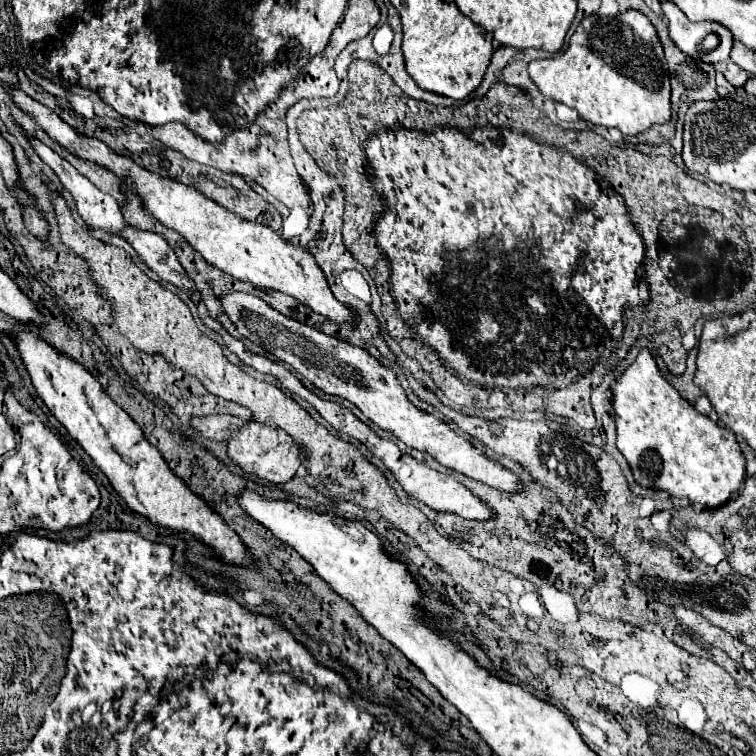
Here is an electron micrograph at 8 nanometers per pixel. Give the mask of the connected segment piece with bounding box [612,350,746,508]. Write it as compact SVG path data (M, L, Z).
M642 350L636 362L628 366L628 370L612 386L612 406L618 434L616 446L628 460L634 480L640 486L664 490L670 496L686 496L690 504L700 504L704 508L722 506L738 494L746 476L746 460L736 436L728 428L714 424L708 416L698 414L684 398L680 398L672 384L664 380L648 350Z

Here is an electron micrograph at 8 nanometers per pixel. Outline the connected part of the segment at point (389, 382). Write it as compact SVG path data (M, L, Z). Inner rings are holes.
M232 290L220 296L220 304L224 314L230 318L230 322L244 338L266 348L280 362L292 366L304 380L312 382L324 394L340 396L352 402L356 408L362 410L362 414L368 420L400 438L408 448L426 452L432 458L436 458L442 466L466 474L474 480L480 480L492 488L520 490L516 474L502 468L498 462L486 458L478 448L474 448L466 438L458 436L448 424L440 422L436 416L412 406L396 374L390 368L382 366L366 350L338 340L334 336L326 336L310 326L304 326L302 322L296 322L294 318L288 318L278 310L272 310L272 306L268 306L262 298L256 298L252 294Z

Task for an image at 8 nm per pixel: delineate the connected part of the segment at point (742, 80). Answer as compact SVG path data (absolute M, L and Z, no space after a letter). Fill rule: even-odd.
M728 62L726 70L724 70L724 76L734 88L742 88L748 80L748 74L744 74L744 70L740 70L740 66L736 66L734 62Z

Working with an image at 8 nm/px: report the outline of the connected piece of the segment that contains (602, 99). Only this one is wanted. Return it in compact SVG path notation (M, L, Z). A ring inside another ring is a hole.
M638 10L616 16L586 16L578 24L562 56L534 60L528 64L530 78L538 90L578 112L590 124L618 128L636 136L654 124L670 120L670 80L662 44L652 22Z

